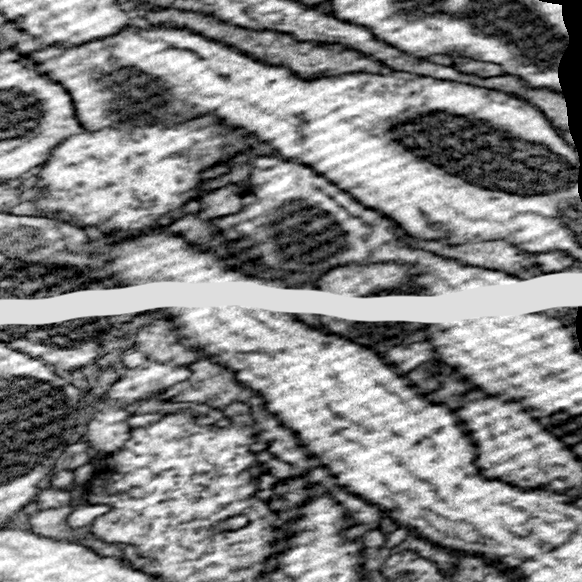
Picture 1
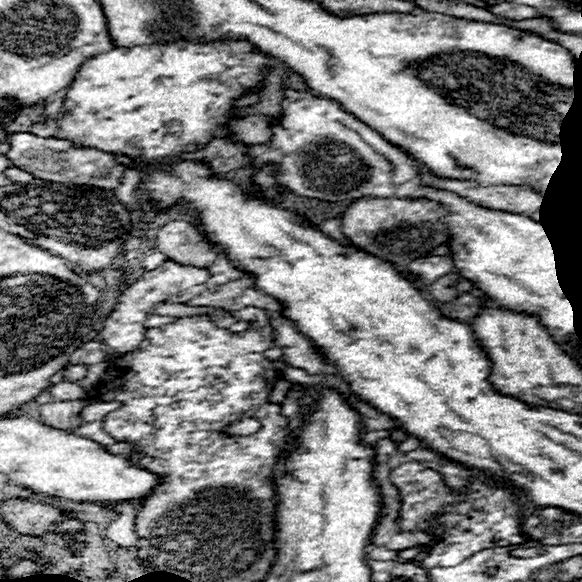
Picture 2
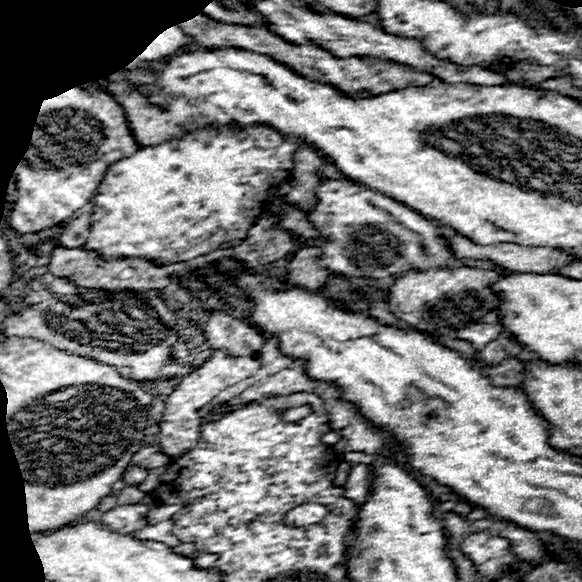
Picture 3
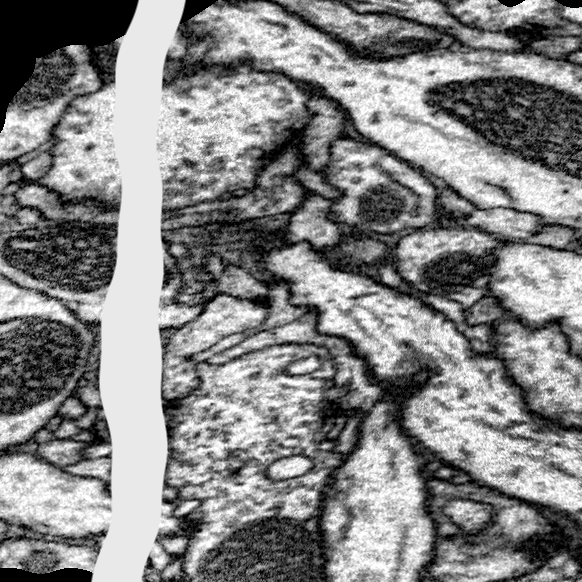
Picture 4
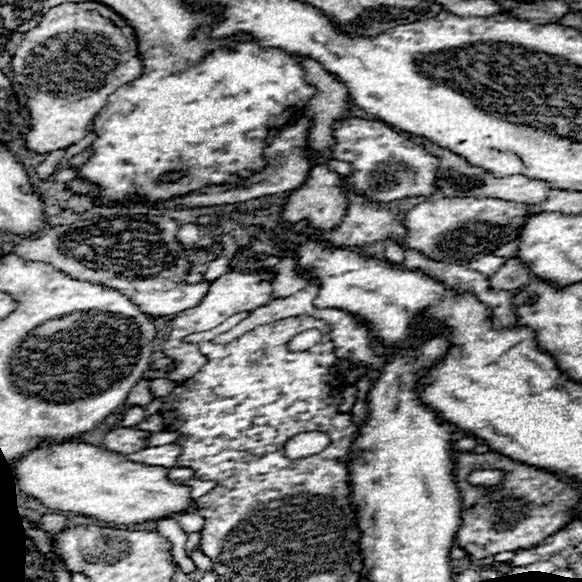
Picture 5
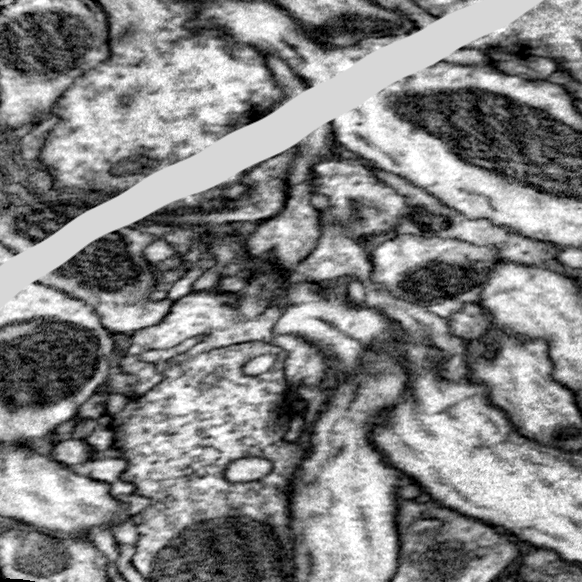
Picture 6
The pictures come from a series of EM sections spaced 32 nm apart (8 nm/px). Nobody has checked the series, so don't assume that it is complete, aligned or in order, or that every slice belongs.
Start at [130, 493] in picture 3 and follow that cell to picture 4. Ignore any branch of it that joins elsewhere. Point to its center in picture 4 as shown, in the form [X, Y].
[69, 430]

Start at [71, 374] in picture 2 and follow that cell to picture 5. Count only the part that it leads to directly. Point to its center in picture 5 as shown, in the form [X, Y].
[140, 396]

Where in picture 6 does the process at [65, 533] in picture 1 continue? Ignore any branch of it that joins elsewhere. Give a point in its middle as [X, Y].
[72, 452]

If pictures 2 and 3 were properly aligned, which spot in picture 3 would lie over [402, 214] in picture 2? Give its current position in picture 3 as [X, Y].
[443, 287]

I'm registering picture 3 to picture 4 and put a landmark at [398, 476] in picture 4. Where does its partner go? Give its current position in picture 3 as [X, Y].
[418, 515]

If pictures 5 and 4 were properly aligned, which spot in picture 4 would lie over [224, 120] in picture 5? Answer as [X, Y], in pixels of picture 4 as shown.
[222, 139]

